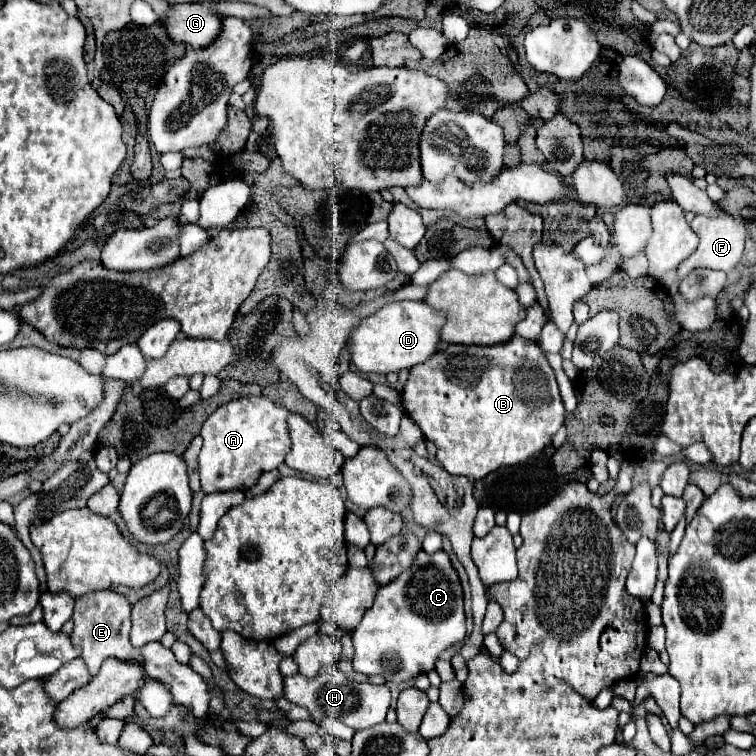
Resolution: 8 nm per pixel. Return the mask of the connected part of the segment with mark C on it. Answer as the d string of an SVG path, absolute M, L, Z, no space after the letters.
M420 550L408 572L380 588L380 596L376 596L372 608L366 610L360 624L352 630L352 664L356 672L380 674L386 682L410 682L434 670L438 656L452 644L462 642L464 636L462 588L448 554L444 550L434 554Z

